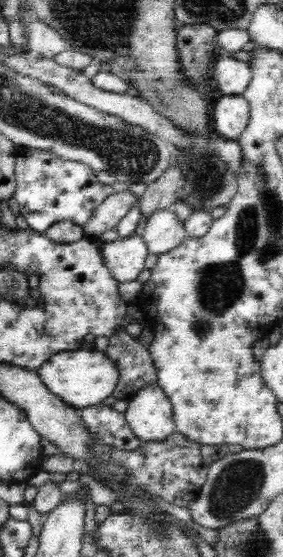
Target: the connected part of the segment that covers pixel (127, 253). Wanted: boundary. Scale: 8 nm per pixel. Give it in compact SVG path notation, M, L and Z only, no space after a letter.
M140 232L124 239L113 235L109 241L103 241L103 238L94 240L99 242L109 272L119 282L136 280L138 274L146 268L148 250Z

